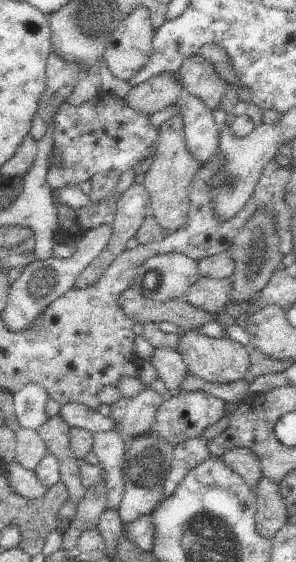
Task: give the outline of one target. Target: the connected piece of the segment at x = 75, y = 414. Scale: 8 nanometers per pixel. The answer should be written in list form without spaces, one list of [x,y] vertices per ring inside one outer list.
[[[67,402],[61,405],[58,415],[68,423],[69,427],[86,429],[94,434],[112,430],[115,425],[111,416],[104,417],[98,411],[93,411],[82,403]]]

